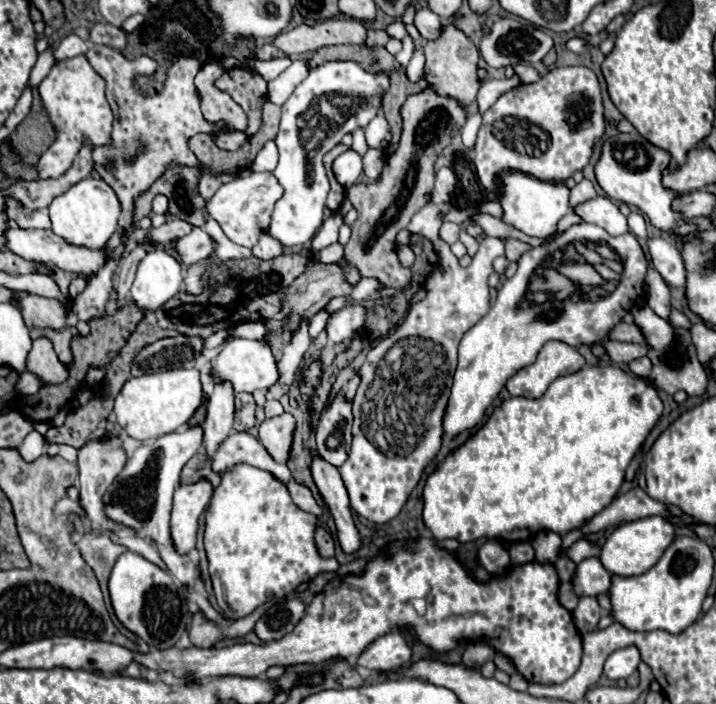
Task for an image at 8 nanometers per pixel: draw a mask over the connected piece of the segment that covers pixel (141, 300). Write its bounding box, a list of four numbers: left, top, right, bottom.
[130,249,182,311]

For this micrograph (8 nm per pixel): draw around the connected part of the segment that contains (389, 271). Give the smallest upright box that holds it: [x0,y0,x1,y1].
[344,87,466,291]

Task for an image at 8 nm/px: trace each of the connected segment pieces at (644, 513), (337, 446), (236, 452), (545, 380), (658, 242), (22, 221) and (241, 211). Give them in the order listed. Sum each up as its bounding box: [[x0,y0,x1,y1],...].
[[580,487,680,535],[316,393,352,467],[212,433,292,485],[506,341,584,399],[648,237,686,287],[6,199,50,229],[206,171,282,247]]

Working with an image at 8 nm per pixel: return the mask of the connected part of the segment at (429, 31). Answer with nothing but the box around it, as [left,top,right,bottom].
[414,9,442,39]

